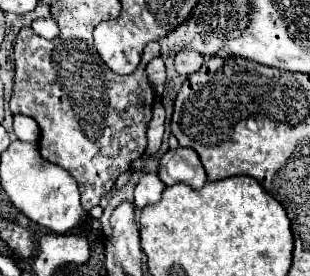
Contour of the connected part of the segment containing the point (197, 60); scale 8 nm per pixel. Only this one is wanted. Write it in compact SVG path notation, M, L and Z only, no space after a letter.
M186 49L186 51L178 51L176 59L174 59L174 65L176 65L176 71L184 77L196 73L204 63L204 57L198 53L198 51L192 51L192 49Z

